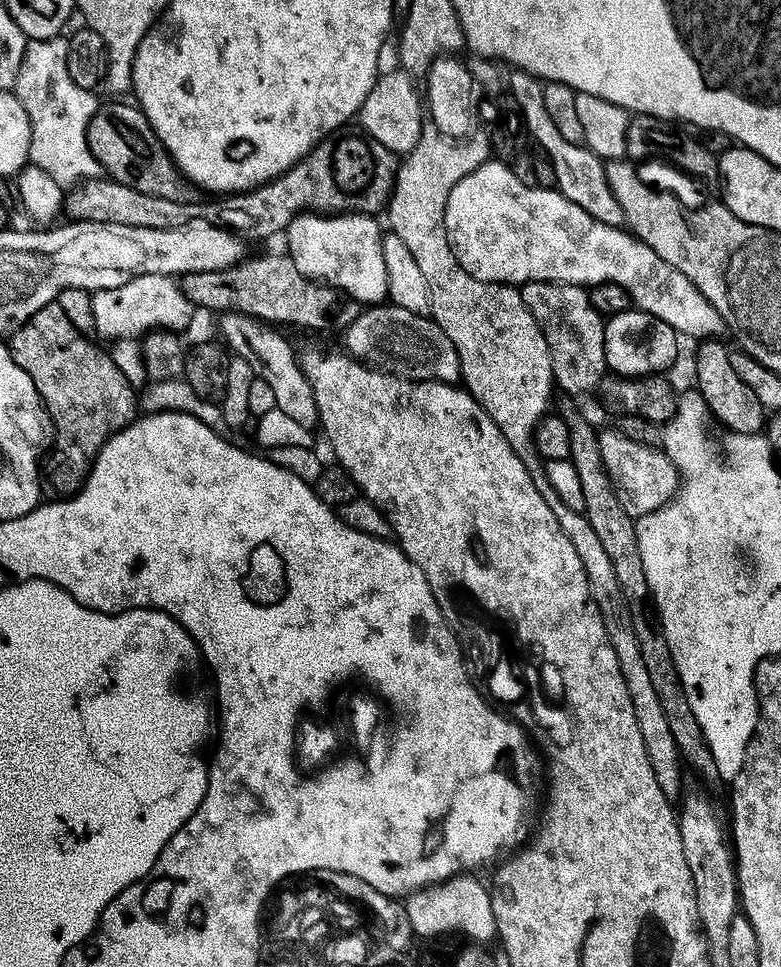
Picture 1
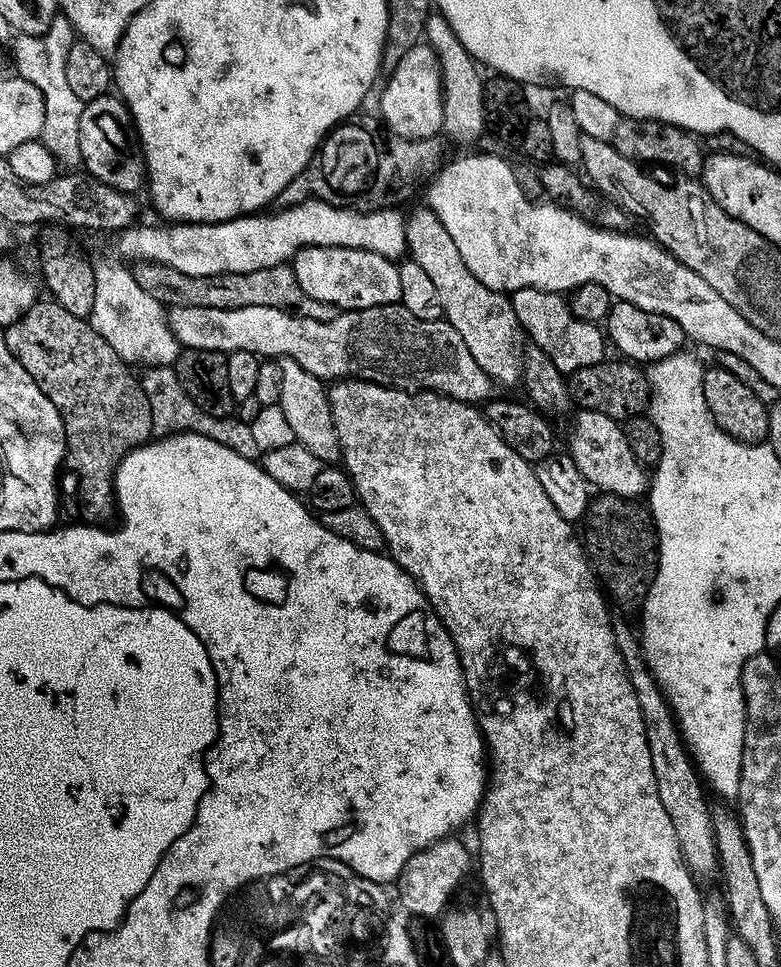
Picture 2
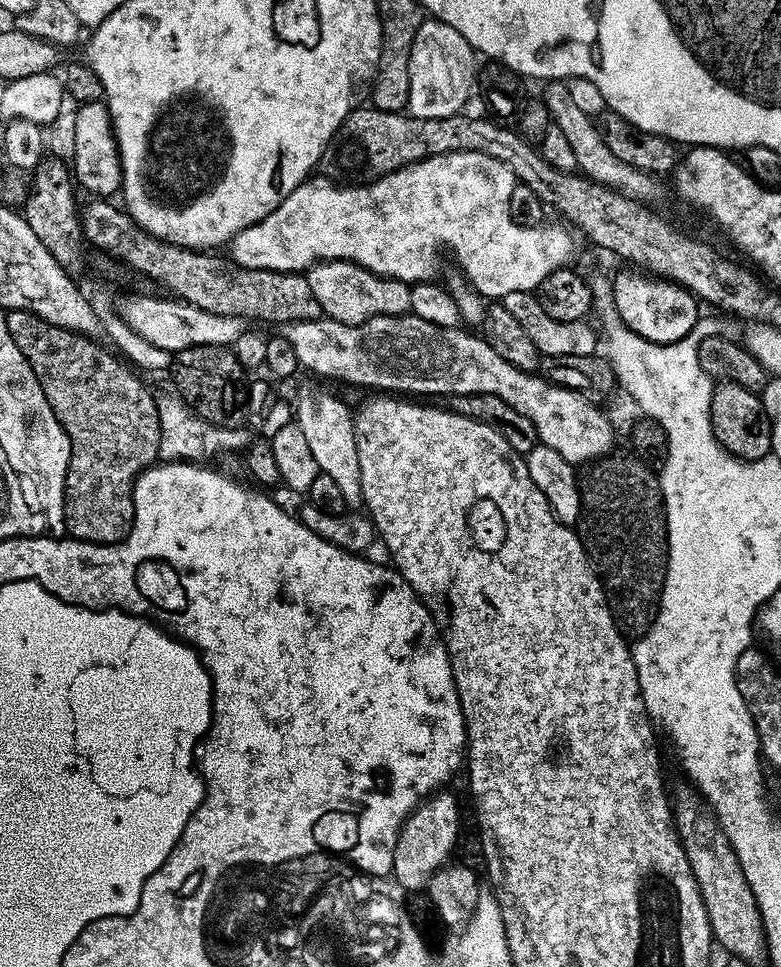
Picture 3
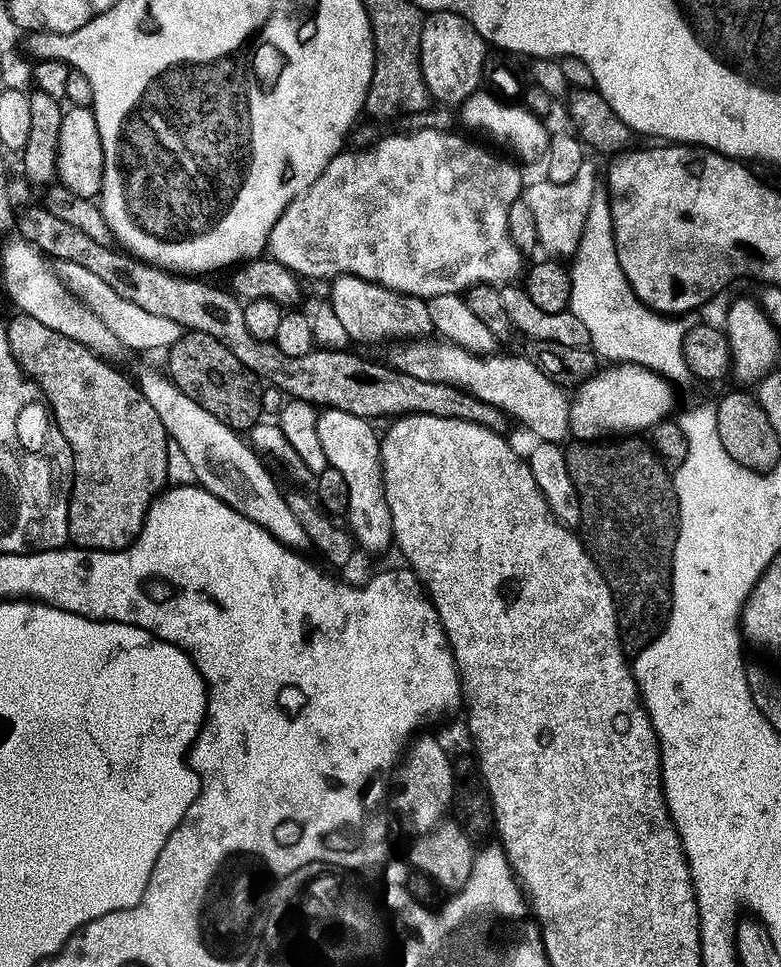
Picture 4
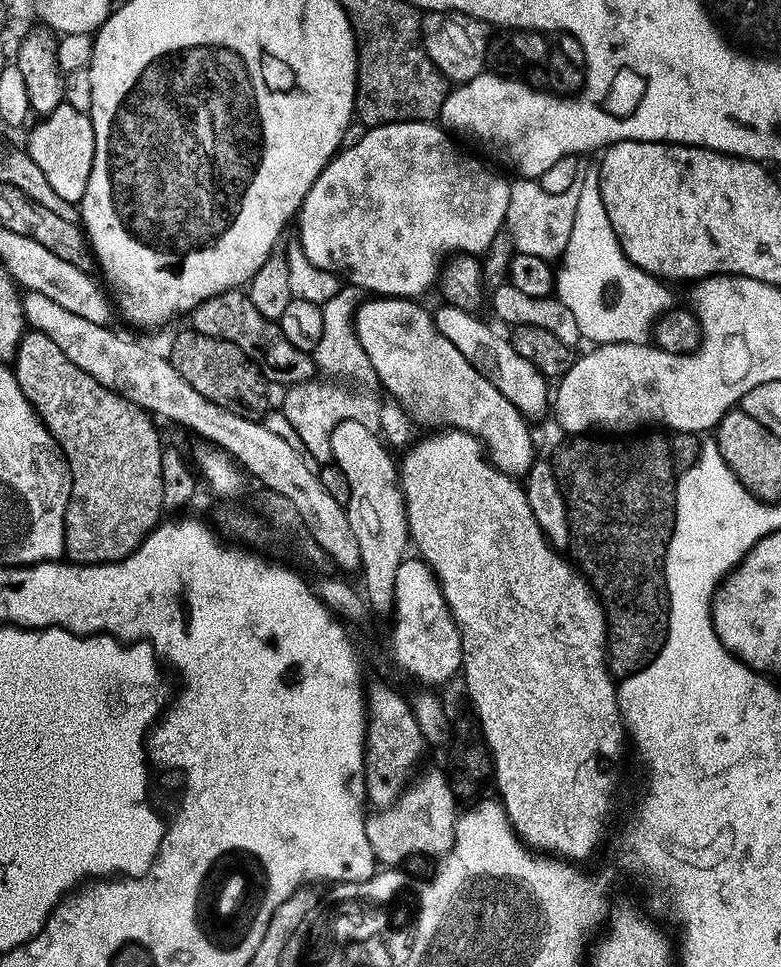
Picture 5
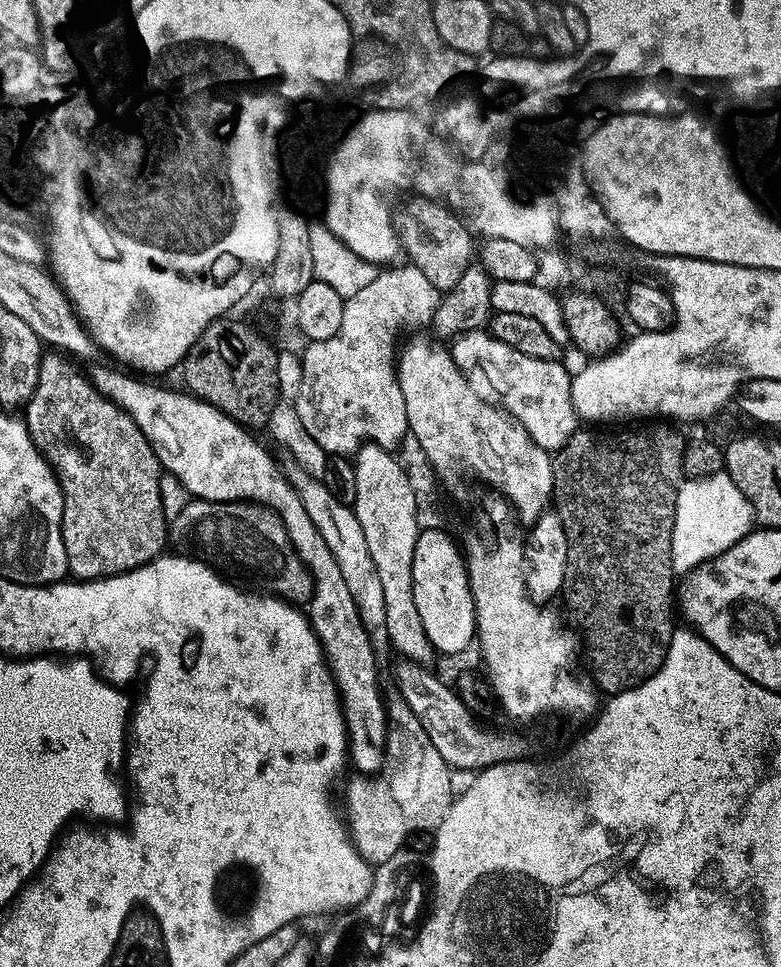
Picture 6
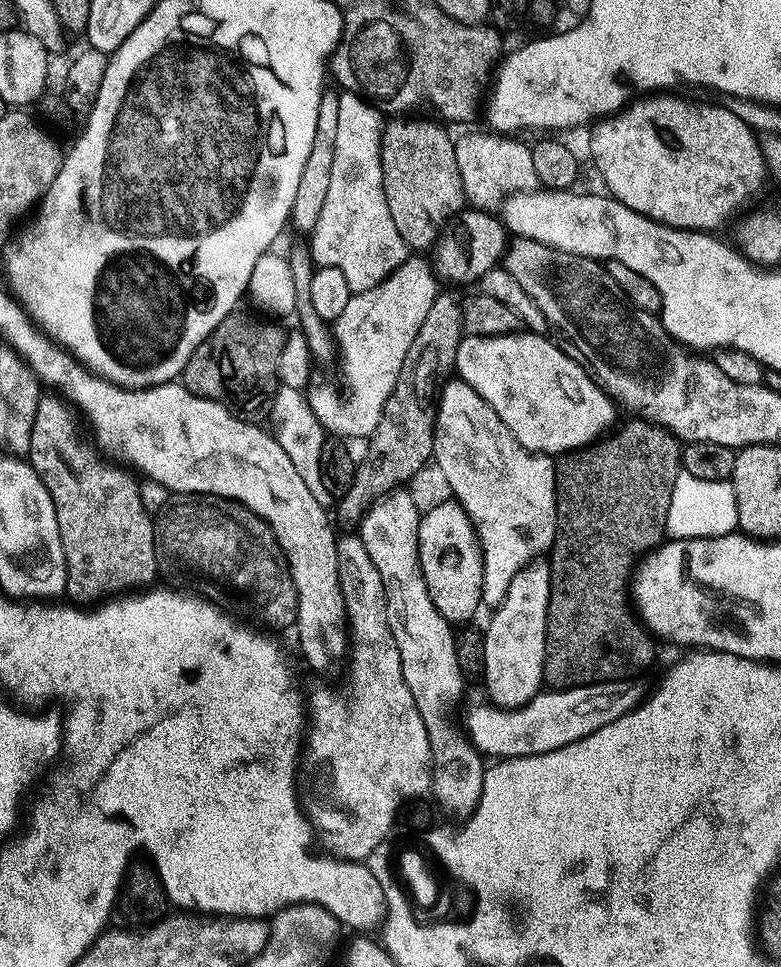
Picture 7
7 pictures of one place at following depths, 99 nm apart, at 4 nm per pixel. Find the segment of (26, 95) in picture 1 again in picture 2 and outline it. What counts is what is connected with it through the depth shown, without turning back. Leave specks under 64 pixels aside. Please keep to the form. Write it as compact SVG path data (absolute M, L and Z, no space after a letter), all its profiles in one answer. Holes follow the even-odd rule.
M58 14L50 27L38 36L18 34L14 39L14 64L19 79L39 88L46 106L41 140L59 161L79 161L79 120L85 103L73 93L66 77L66 60L75 44L75 28L67 16Z

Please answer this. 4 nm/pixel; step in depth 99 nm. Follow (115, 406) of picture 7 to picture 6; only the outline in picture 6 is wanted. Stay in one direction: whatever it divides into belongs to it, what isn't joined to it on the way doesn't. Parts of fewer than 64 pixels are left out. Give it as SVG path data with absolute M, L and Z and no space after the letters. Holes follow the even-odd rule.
M110 368L94 369L90 372L90 379L92 385L103 396L113 400L119 408L130 414L130 418L134 418L134 422L140 427L152 449L156 451L161 469L165 473L173 472L177 482L189 492L187 494L189 497L265 504L267 508L278 514L278 518L282 518L293 550L312 575L310 591L312 601L309 602L308 608L306 607L306 615L308 623L316 631L320 649L324 651L324 661L327 662L328 669L332 672L332 679L336 682L336 689L340 692L340 709L344 712L344 725L348 728L346 748L350 753L351 767L356 767L355 771L360 774L379 773L380 767L384 764L384 749L381 745L388 738L388 710L386 696L380 693L380 668L376 665L378 650L372 645L366 626L362 626L358 606L354 606L354 598L350 595L346 581L342 579L342 570L338 570L338 562L330 554L325 539L307 517L302 500L284 475L283 467L272 461L271 454L258 441L252 440L253 435L249 431L231 420L224 412L220 412L214 405L204 400L197 400L191 394L182 396L178 392L171 392L168 388L159 388L156 384L143 384L140 380L131 380L130 377L122 376Z

